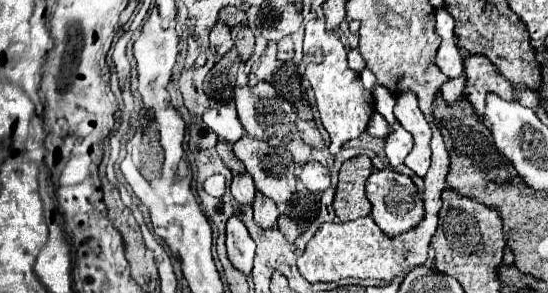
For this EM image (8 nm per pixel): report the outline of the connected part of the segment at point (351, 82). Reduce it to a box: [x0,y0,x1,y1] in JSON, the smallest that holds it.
[304,20,374,154]

